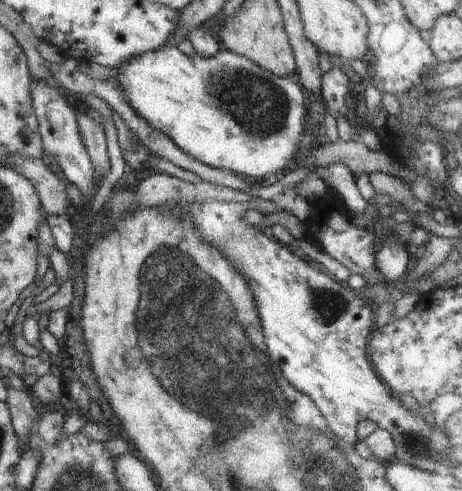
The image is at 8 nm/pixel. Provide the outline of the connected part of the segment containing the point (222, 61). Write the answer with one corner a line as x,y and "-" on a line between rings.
164,45
160,49
147,51
138,57
130,58
130,61
122,62
117,65
117,75
113,78
120,84
123,98
125,102
141,117
147,121
152,127
163,131
184,153
192,156
194,159
201,161
207,166
215,168
232,170
240,176
253,178
255,180
262,179
273,173
281,173
286,166
294,160
298,153
299,142
301,136
307,129
307,94
294,77
280,77
273,74
270,70
264,69
262,66
256,65
251,59
238,55
229,49
220,50
215,56
205,58
197,51
187,56
182,53
177,45

